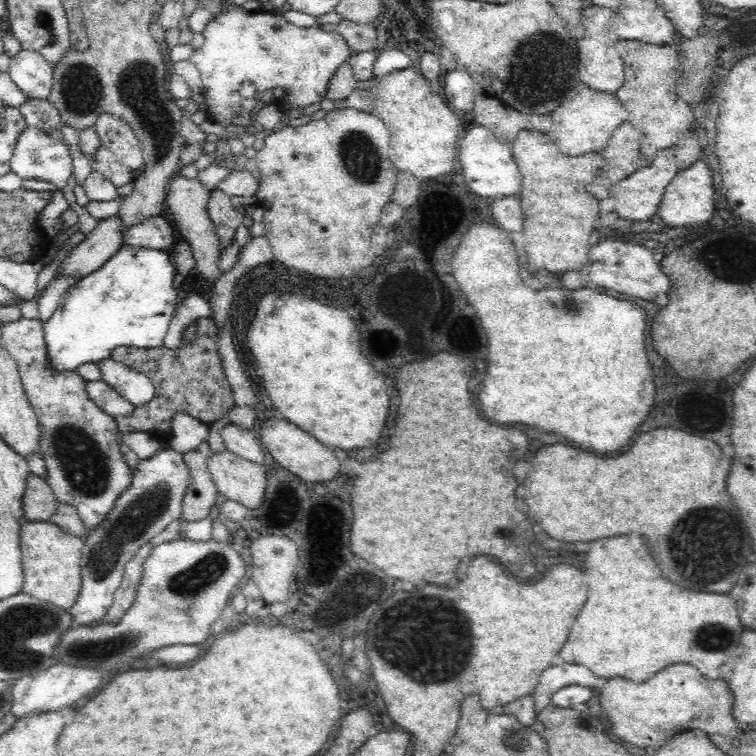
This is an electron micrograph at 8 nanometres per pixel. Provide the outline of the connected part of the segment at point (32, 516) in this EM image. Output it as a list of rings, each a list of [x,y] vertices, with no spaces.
[[[30,473],[23,498],[23,516],[26,521],[52,521],[59,500],[44,478]]]

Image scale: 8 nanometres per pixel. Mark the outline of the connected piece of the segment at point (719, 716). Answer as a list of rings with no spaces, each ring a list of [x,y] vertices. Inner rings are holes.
[[[688,664],[668,666],[642,684],[634,684],[626,678],[610,678],[605,684],[600,688],[598,705],[610,719],[612,732],[638,748],[658,748],[674,735],[698,730],[704,731],[722,752],[728,752],[738,742],[736,736],[742,734],[730,712],[730,687],[720,678],[702,678],[700,672]]]

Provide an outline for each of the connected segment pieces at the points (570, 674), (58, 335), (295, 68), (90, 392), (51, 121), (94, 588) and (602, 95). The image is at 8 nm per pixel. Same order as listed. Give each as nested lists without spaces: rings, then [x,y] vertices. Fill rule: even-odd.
[[[562,664],[562,666],[550,666],[546,672],[540,676],[540,684],[536,685],[533,692],[535,698],[534,710],[538,716],[543,708],[551,703],[553,694],[560,688],[578,684],[580,686],[592,687],[597,676],[590,672],[582,664]]]
[[[122,245],[110,260],[83,276],[60,299],[52,318],[43,323],[49,366],[54,371],[77,370],[86,363],[99,363],[111,356],[116,347],[153,349],[164,345],[169,350],[180,348],[186,329],[201,317],[213,316],[207,299],[199,293],[190,293],[178,301],[178,288],[174,288],[176,267],[167,251],[136,249]]]
[[[222,3],[219,14],[212,16],[202,30],[204,43],[196,49],[189,58],[200,73],[204,85],[204,99],[208,106],[207,121],[217,123],[222,130],[226,127],[245,126],[250,127],[250,117],[255,114],[257,101],[263,96],[264,91],[280,87],[284,89],[284,98],[288,110],[300,110],[304,106],[320,103],[327,96],[328,81],[336,68],[351,57],[350,47],[342,35],[336,30],[324,32],[318,24],[310,28],[293,26],[286,21],[280,12],[248,12],[242,4]],[[248,81],[256,87],[253,98],[244,99],[240,96],[240,84]],[[239,104],[242,112],[236,114],[232,106]]]
[[[87,381],[87,395],[110,416],[128,416],[134,412],[135,405],[122,398],[106,381]]]
[[[27,100],[19,108],[29,128],[34,128],[49,136],[51,131],[55,129],[61,130],[62,128],[58,111],[49,105],[49,100]]]
[[[171,446],[161,448],[150,458],[138,458],[138,464],[130,468],[128,488],[114,500],[106,518],[84,538],[81,550],[82,590],[69,611],[76,626],[96,623],[106,615],[123,582],[126,564],[138,549],[156,535],[166,533],[166,527],[182,516],[183,498],[190,481],[189,464],[186,464],[183,454]]]
[[[580,82],[565,98],[566,100],[550,113],[553,117],[553,129],[550,134],[562,155],[576,157],[580,154],[600,152],[614,130],[622,122],[628,121],[628,111],[610,92],[596,92],[587,84]]]

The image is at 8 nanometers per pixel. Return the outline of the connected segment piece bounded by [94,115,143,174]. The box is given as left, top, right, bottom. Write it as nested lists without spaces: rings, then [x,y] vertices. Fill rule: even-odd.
[[[101,115],[94,130],[101,144],[109,148],[122,165],[135,174],[142,172],[143,159],[139,141],[122,120]]]

